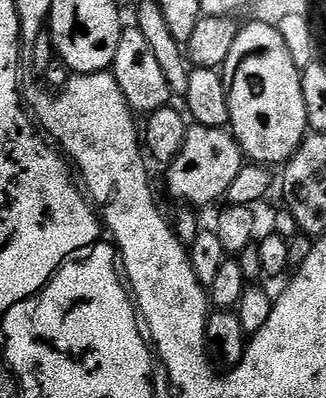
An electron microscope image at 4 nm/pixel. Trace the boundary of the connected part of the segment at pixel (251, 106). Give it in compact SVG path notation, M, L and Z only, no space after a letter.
M245 23L234 38L222 75L228 85L230 131L245 157L253 164L287 164L310 129L300 81L302 72L296 68L277 25Z

